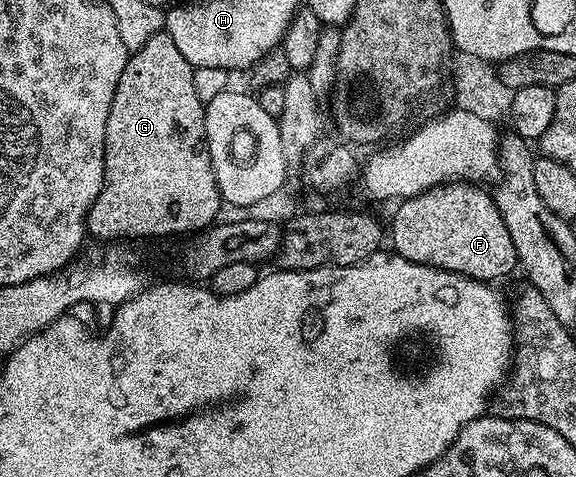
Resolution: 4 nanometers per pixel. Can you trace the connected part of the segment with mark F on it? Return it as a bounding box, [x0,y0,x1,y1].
[391,181,519,281]

